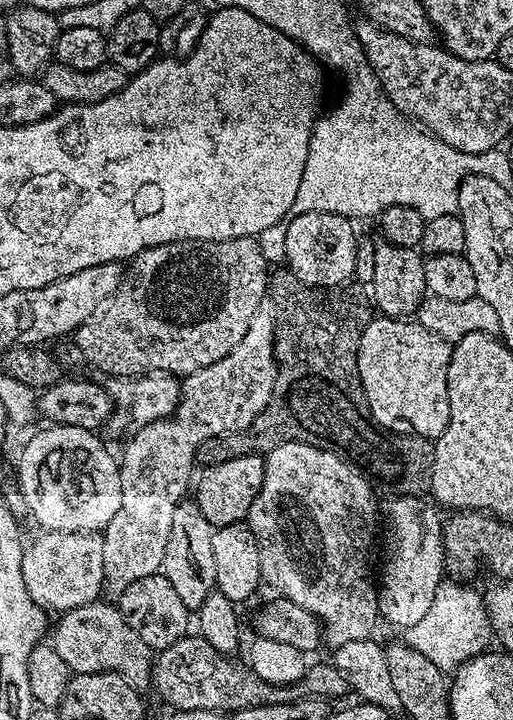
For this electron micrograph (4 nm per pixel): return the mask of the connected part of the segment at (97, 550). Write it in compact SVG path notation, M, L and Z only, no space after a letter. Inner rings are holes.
M44 532L31 545L25 547L22 558L22 582L26 582L26 590L30 598L41 608L53 610L58 614L70 611L71 608L95 604L101 599L100 591L105 591L104 579L104 538L94 532Z

